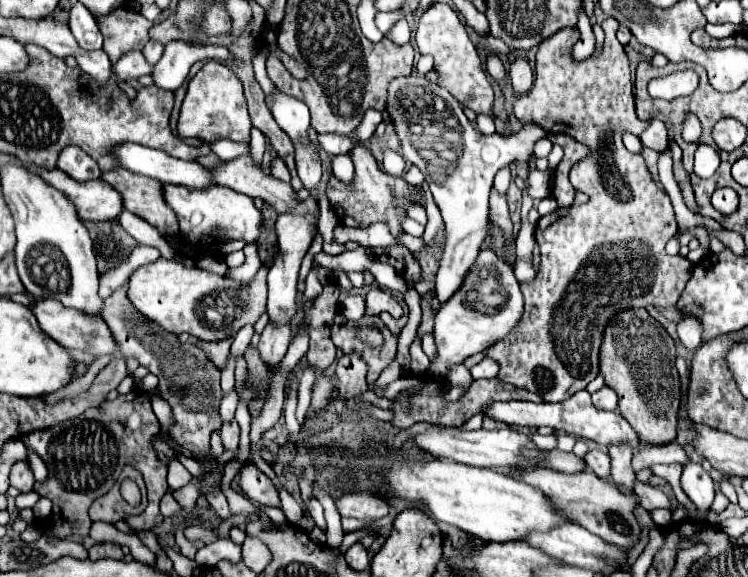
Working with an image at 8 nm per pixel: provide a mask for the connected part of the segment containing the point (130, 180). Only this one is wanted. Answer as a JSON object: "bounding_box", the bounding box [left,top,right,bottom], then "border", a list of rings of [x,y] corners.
{"bounding_box":[102,168,178,238],"border":[[[126,168],[106,172],[102,174],[102,178],[122,194],[126,210],[156,226],[164,238],[178,234],[178,218],[164,200],[162,182],[134,174]]]}

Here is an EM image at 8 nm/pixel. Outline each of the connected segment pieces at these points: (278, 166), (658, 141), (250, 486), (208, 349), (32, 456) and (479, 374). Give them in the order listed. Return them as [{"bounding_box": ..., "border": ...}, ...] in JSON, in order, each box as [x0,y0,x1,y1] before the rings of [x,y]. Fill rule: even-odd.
[{"bounding_box":[272,158,290,182],"border":[[[274,158],[274,160],[272,160],[272,176],[274,176],[274,178],[280,178],[282,182],[290,182],[288,168],[284,166],[284,162],[282,162],[280,158]]]},{"bounding_box":[640,118,666,152],"border":[[[652,118],[646,126],[646,130],[640,134],[640,140],[644,146],[662,152],[666,148],[666,128],[658,118]]]},{"bounding_box":[238,462,280,508],"border":[[[244,462],[240,466],[240,480],[238,486],[242,488],[244,496],[248,496],[252,502],[258,502],[262,506],[276,506],[280,508],[278,490],[274,488],[272,480],[256,468],[252,462]]]},{"bounding_box":[196,342,230,368],"border":[[[196,342],[206,354],[208,354],[208,358],[212,358],[212,362],[216,362],[216,366],[220,366],[220,368],[224,368],[224,364],[226,364],[226,358],[228,358],[228,348],[230,348],[230,342],[224,342],[224,344],[220,344],[220,342],[212,342],[212,344],[206,344],[206,342]]]},{"bounding_box":[28,448,46,482],"border":[[[28,448],[28,464],[30,464],[30,468],[32,468],[32,472],[34,472],[34,478],[40,482],[44,482],[44,478],[46,478],[46,466],[44,466],[44,462],[42,462],[42,458],[32,450],[32,448]]]},{"bounding_box":[470,358,500,380],"border":[[[484,358],[480,364],[476,364],[474,368],[470,368],[474,380],[478,380],[478,378],[494,378],[498,374],[498,370],[500,370],[500,366],[492,358]]]}]

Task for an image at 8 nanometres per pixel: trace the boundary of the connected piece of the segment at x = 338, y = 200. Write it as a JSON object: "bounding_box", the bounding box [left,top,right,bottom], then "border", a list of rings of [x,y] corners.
{"bounding_box":[326,146,418,236],"border":[[[356,146],[356,150],[352,150],[352,162],[356,166],[354,186],[346,186],[344,182],[340,182],[334,176],[330,176],[330,180],[328,180],[326,194],[332,202],[332,208],[334,208],[336,216],[340,218],[340,222],[344,226],[354,226],[354,228],[366,228],[372,222],[384,220],[384,222],[390,224],[390,232],[394,236],[400,236],[402,234],[400,220],[406,216],[406,210],[402,206],[396,206],[394,200],[400,200],[400,202],[406,202],[406,204],[418,204],[418,202],[412,200],[412,196],[416,194],[414,186],[410,186],[404,178],[396,178],[396,176],[388,178],[388,174],[378,170],[376,160],[370,150],[363,146]]]}

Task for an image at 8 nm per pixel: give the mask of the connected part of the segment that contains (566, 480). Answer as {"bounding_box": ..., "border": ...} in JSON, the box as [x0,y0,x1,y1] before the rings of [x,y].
{"bounding_box":[516,470,640,548],"border":[[[534,470],[528,474],[516,472],[516,478],[544,490],[548,498],[554,498],[554,504],[560,512],[568,514],[568,518],[572,518],[588,532],[600,536],[602,540],[620,548],[634,548],[634,544],[638,542],[640,524],[634,516],[638,498],[634,494],[620,492],[616,484],[598,478],[592,470],[586,470],[584,474],[556,474],[552,470]]]}

